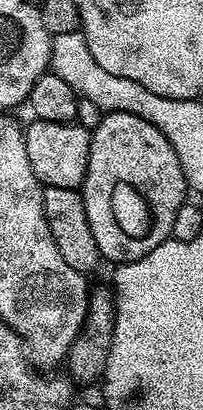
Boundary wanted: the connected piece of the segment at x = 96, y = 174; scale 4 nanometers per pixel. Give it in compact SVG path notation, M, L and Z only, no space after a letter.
M107 112L100 118L102 120L98 122L97 129L94 127L91 132L91 150L87 158L87 174L79 191L83 202L87 206L87 222L91 222L91 234L95 234L95 246L99 246L102 257L106 261L113 260L114 265L129 264L132 260L143 258L143 254L155 250L155 246L159 246L164 240L170 239L174 235L173 231L178 227L175 222L175 214L179 210L179 206L186 203L187 185L181 163L171 146L171 142L167 142L167 138L163 138L163 134L158 128L151 126L151 122L147 122L130 112Z

